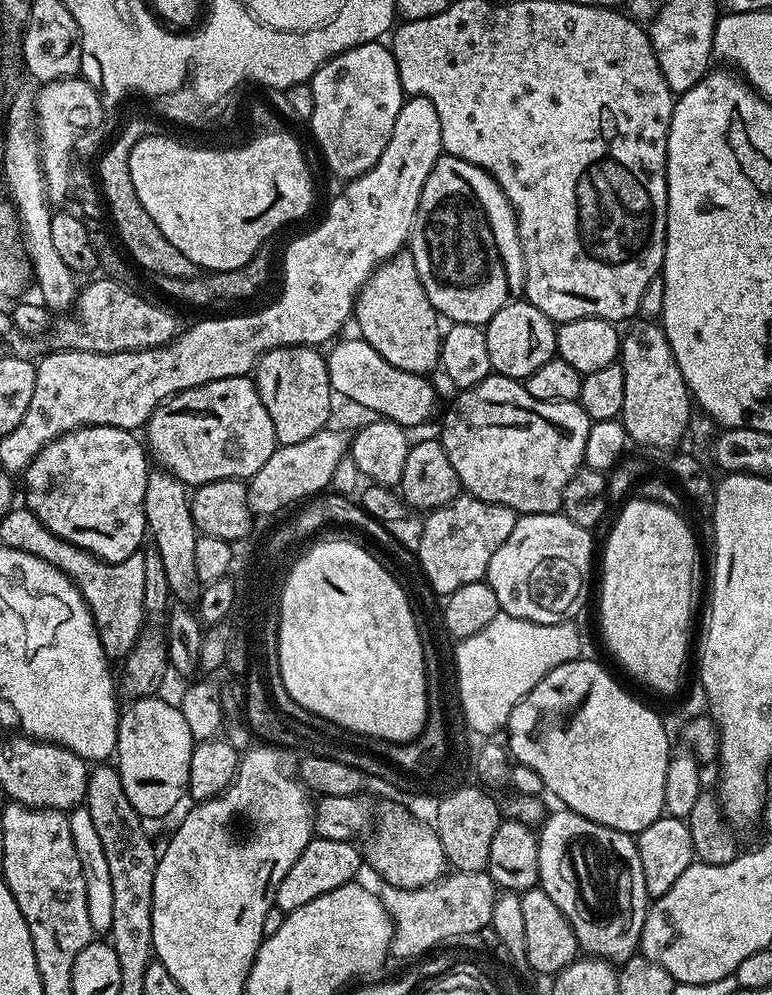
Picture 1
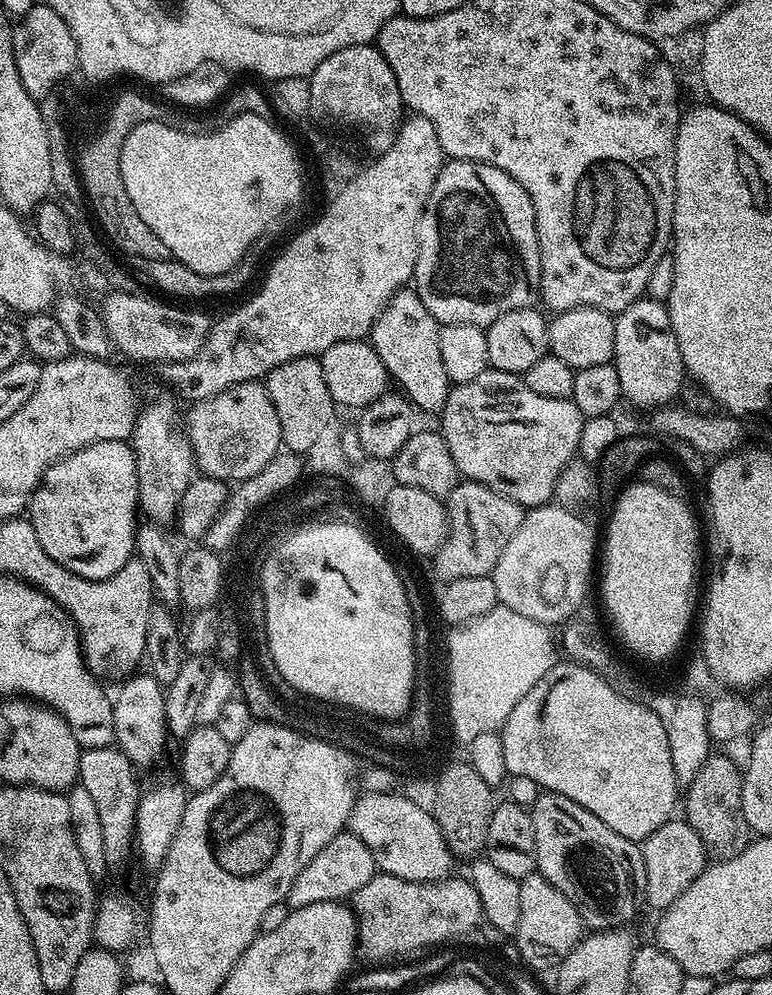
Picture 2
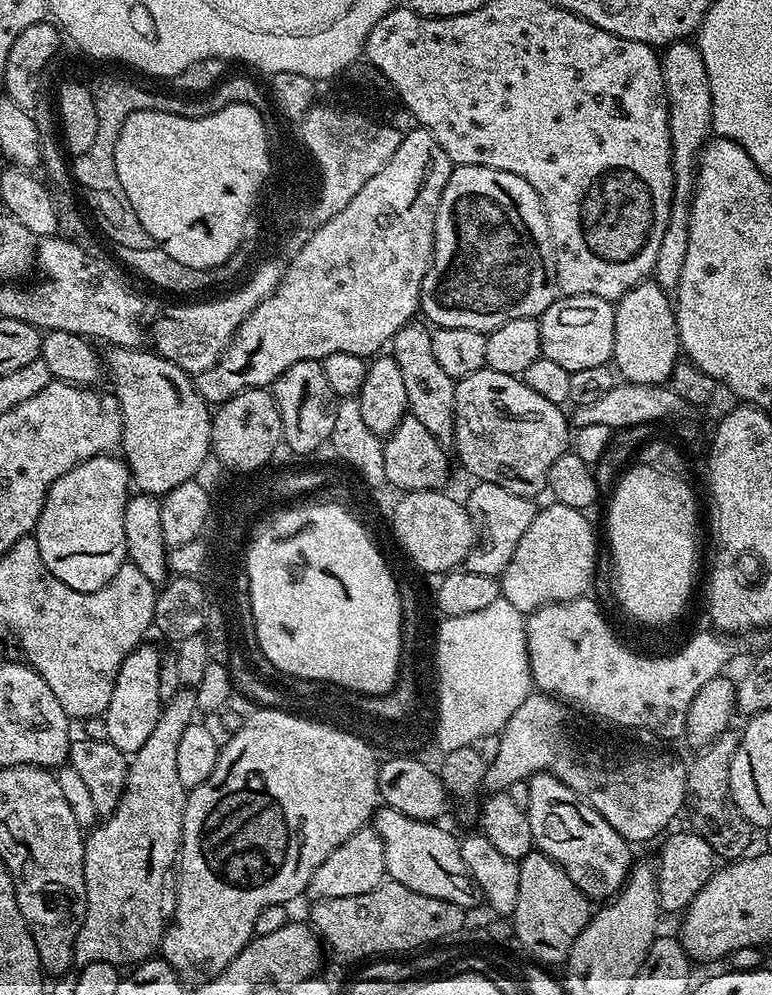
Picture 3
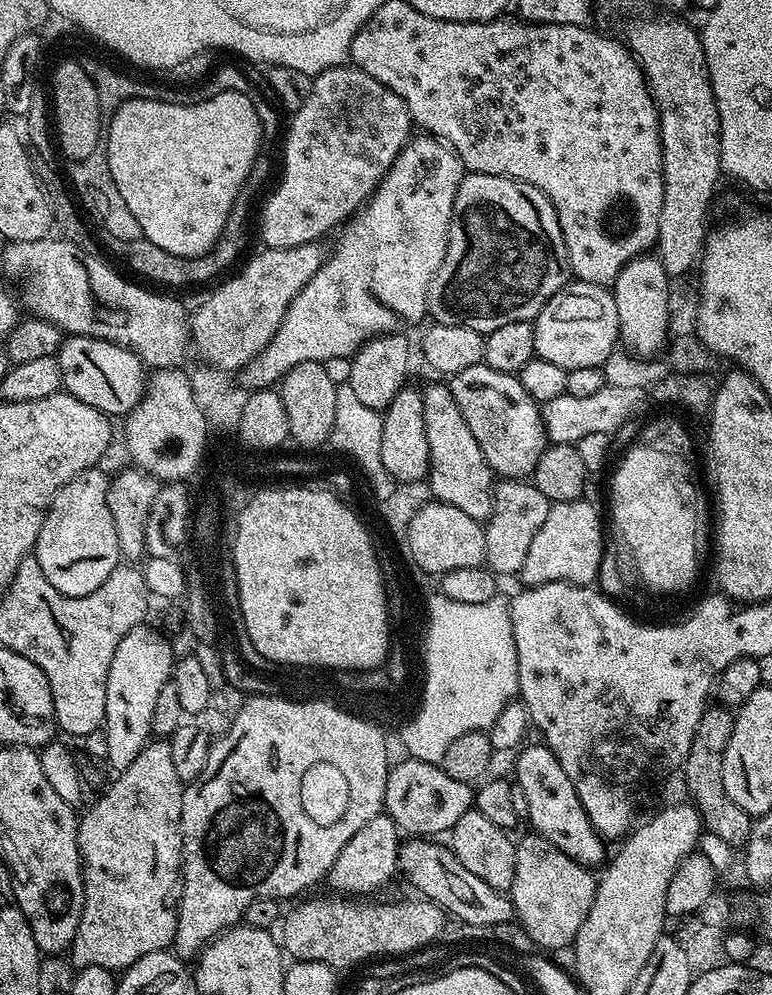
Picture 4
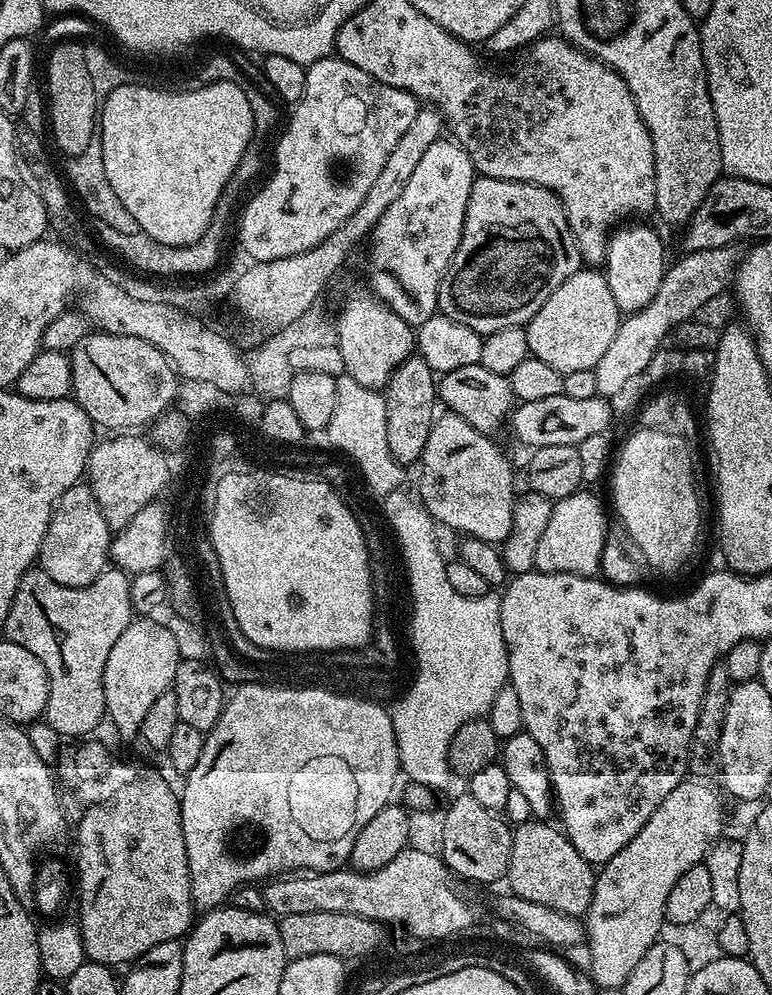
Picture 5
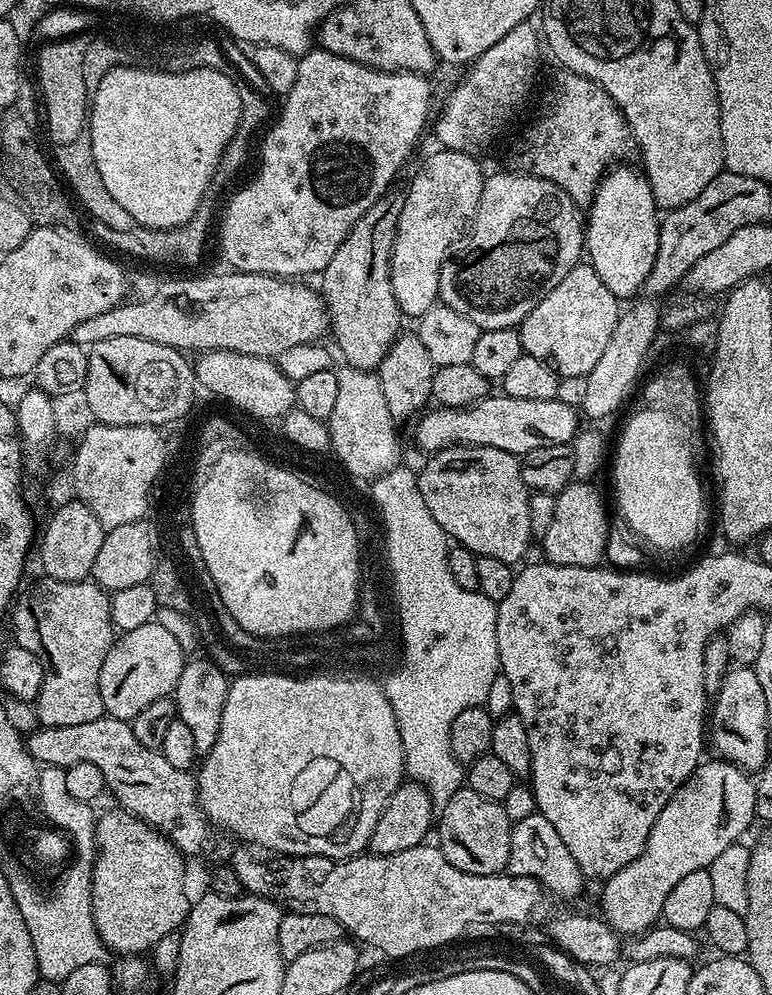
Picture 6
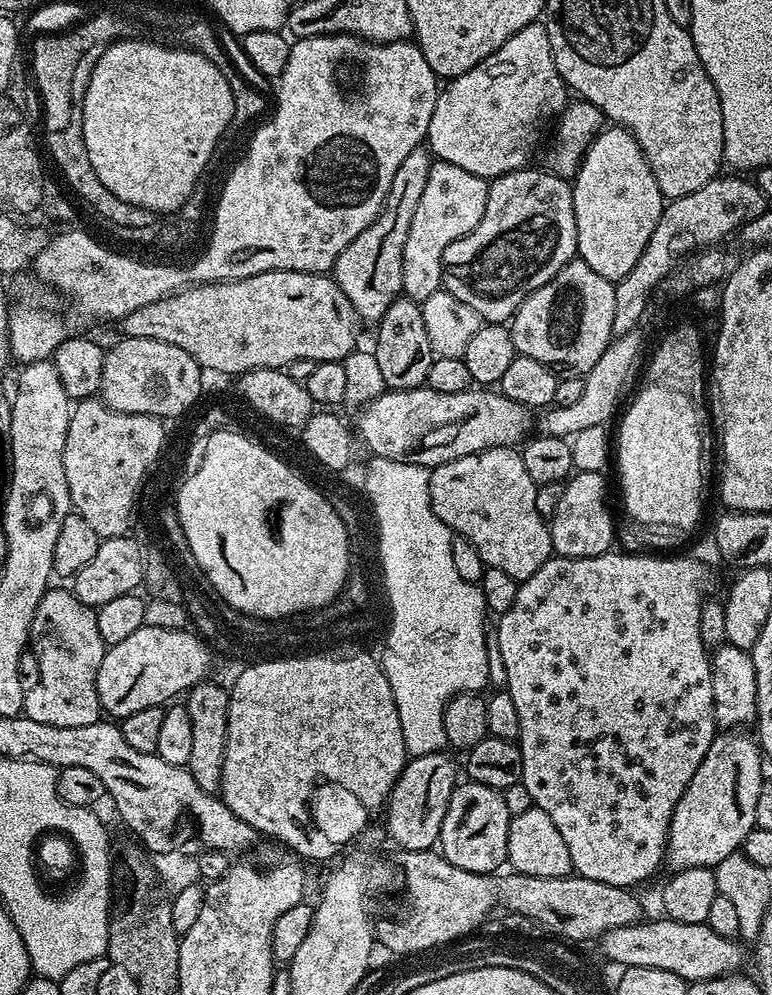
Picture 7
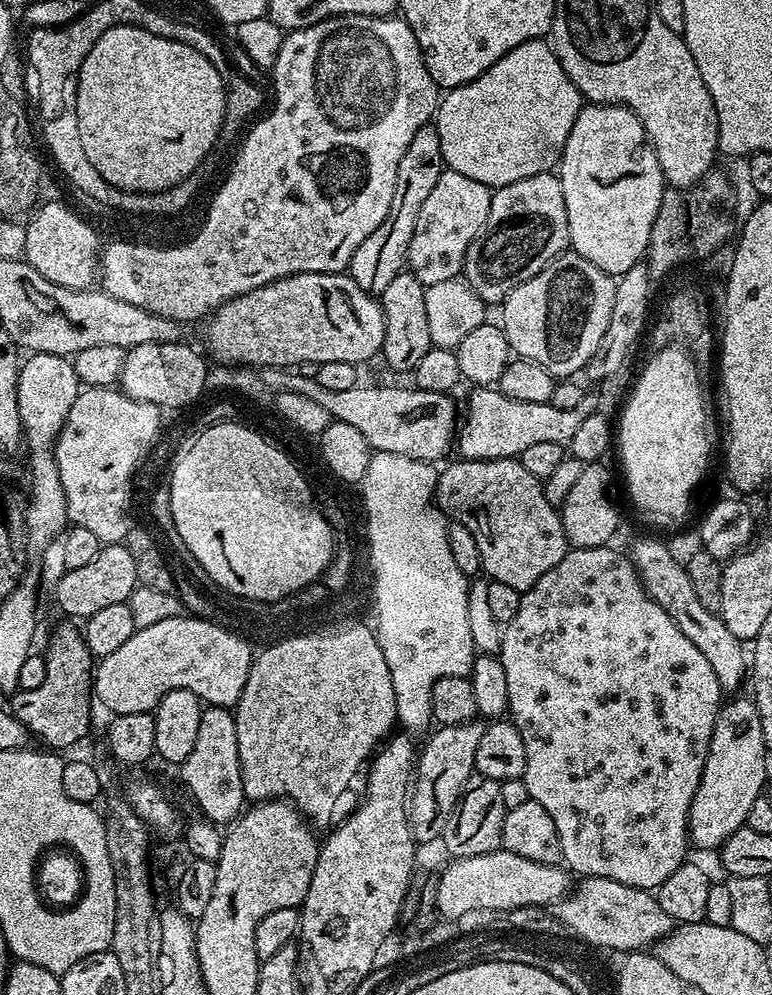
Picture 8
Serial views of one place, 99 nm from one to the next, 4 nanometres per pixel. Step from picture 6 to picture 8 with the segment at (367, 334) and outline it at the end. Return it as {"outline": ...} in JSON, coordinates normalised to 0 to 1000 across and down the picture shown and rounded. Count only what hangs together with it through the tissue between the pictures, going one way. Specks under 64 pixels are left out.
{"outline":[[[556,123],[547,127],[547,131],[541,131],[541,135],[536,135],[531,147],[526,147],[526,155],[521,155],[521,163],[516,163],[510,203],[505,203],[505,212],[500,215],[495,227],[490,227],[490,231],[484,231],[484,235],[479,235],[479,239],[474,239],[469,247],[464,247],[449,267],[456,281],[464,283],[469,291],[491,295],[500,291],[500,287],[505,287],[506,281],[516,279],[518,273],[525,272],[531,239],[536,239],[536,227],[541,223],[541,211],[547,211],[557,191],[562,191],[562,186],[576,171],[567,131],[563,124]]]}

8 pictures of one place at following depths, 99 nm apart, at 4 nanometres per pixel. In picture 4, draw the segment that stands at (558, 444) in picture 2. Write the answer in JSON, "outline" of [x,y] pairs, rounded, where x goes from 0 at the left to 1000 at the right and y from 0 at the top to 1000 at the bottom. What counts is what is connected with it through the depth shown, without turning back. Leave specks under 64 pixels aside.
{"outline":[[[630,365],[615,366],[584,379],[583,389],[609,436],[624,448],[624,456],[644,479],[677,482],[688,479],[707,449],[701,407],[676,392],[672,377],[640,372]]]}

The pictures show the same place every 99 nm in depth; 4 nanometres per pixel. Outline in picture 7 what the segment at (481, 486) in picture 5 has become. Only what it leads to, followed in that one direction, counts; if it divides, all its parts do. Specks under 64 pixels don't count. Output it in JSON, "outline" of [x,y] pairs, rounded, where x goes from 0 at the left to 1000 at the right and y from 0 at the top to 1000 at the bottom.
{"outline":[[[667,449],[631,450],[614,456],[604,456],[604,460],[588,460],[583,464],[570,466],[556,473],[557,509],[567,521],[587,536],[604,541],[619,553],[619,561],[624,561],[628,571],[650,573],[661,577],[670,585],[687,581],[697,569],[702,569],[716,559],[715,533],[711,524],[697,517],[694,492],[697,487],[681,476],[681,464],[676,464],[674,454]]]}

